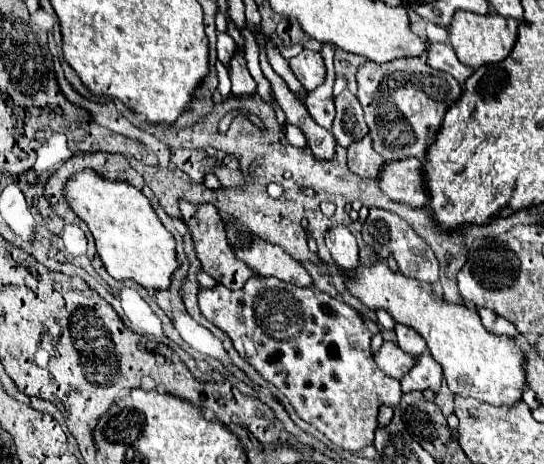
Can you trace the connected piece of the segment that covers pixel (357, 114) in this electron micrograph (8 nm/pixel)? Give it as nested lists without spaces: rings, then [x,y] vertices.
[[[345,89],[341,95],[335,97],[335,109],[337,115],[333,119],[331,133],[337,145],[347,149],[351,143],[363,139],[369,133],[369,127],[363,119],[363,109],[359,99],[349,89]]]

